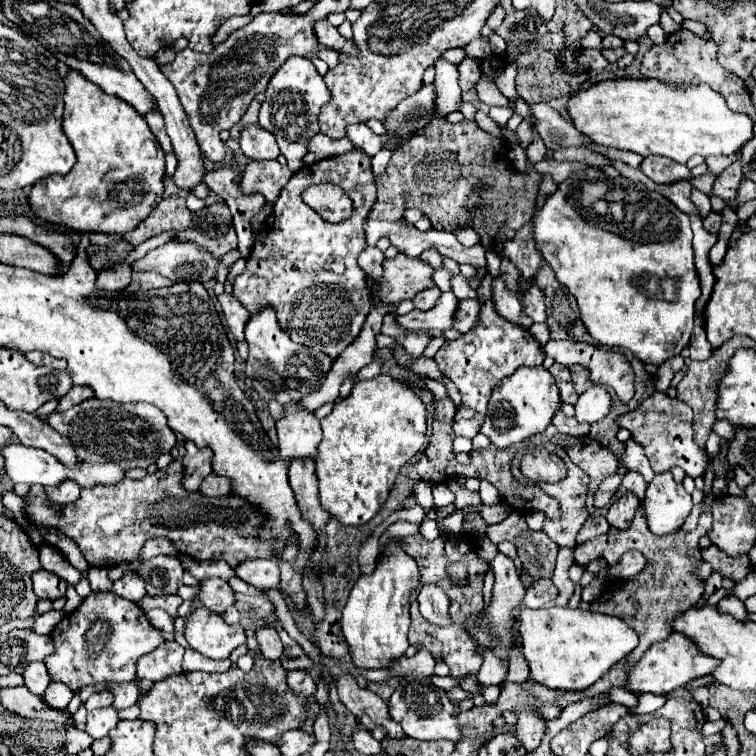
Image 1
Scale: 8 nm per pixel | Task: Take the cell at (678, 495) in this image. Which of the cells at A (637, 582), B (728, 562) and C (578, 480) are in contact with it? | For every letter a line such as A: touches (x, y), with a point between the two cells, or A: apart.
A: touches (650, 529)
B: apart
C: apart

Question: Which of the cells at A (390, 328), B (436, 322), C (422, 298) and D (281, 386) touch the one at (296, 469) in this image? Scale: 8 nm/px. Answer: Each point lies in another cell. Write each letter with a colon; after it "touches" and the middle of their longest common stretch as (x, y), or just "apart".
A: apart
B: apart
C: apart
D: apart

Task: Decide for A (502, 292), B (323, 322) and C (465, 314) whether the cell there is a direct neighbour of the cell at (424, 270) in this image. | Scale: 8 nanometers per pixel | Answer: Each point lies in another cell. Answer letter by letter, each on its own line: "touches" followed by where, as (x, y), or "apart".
A: apart
B: touches (368, 292)
C: apart

